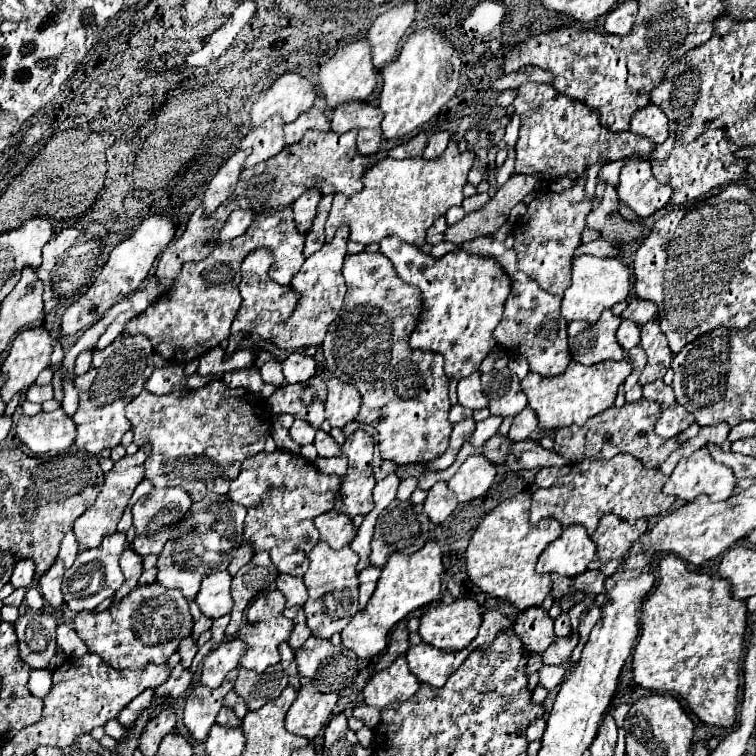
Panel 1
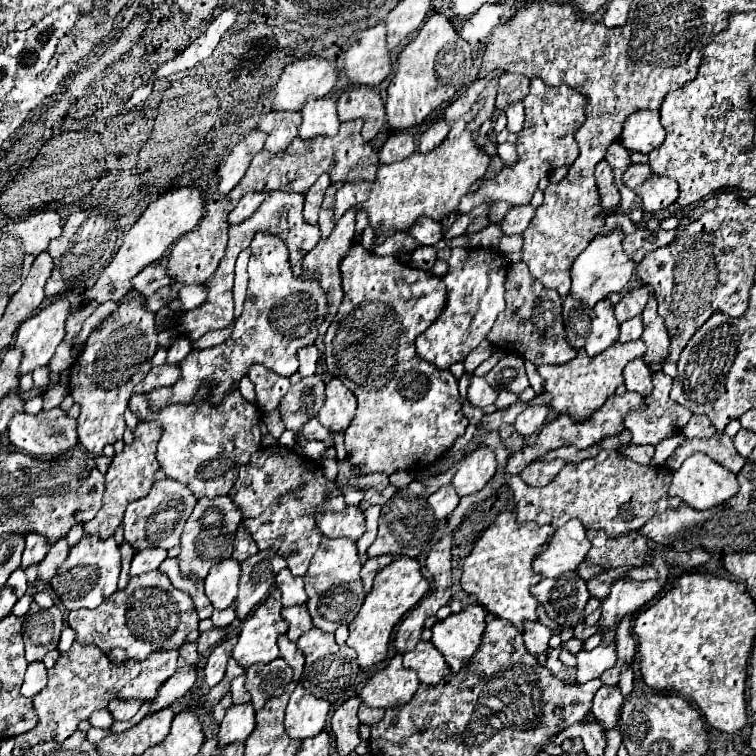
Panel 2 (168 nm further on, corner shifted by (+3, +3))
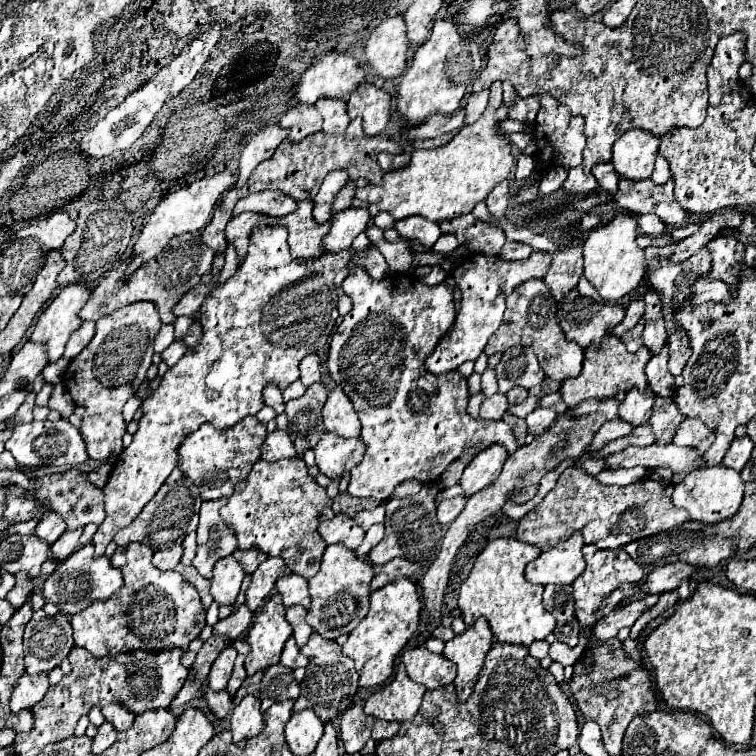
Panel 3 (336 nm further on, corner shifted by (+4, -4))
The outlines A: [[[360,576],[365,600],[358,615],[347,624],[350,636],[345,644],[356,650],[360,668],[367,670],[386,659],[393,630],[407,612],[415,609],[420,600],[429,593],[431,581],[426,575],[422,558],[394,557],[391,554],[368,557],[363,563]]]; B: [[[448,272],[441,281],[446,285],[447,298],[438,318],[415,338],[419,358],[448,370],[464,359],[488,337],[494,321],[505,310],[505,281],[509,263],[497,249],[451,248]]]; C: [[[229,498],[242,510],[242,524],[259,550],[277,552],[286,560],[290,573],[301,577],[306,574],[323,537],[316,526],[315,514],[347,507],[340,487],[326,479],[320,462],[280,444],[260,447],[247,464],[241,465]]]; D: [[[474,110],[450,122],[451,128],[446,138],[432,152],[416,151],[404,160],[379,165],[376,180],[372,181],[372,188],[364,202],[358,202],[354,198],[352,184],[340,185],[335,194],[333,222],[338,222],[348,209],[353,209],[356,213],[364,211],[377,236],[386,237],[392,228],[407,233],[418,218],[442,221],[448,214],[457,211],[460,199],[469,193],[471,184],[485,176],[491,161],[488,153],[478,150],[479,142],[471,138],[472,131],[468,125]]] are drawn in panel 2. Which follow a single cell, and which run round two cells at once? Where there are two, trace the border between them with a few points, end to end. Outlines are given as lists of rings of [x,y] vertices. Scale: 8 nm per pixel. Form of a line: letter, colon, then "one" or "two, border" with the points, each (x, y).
A: two, border (395, 557), (375, 574), (371, 589), (365, 595)
B: one
C: one
D: one

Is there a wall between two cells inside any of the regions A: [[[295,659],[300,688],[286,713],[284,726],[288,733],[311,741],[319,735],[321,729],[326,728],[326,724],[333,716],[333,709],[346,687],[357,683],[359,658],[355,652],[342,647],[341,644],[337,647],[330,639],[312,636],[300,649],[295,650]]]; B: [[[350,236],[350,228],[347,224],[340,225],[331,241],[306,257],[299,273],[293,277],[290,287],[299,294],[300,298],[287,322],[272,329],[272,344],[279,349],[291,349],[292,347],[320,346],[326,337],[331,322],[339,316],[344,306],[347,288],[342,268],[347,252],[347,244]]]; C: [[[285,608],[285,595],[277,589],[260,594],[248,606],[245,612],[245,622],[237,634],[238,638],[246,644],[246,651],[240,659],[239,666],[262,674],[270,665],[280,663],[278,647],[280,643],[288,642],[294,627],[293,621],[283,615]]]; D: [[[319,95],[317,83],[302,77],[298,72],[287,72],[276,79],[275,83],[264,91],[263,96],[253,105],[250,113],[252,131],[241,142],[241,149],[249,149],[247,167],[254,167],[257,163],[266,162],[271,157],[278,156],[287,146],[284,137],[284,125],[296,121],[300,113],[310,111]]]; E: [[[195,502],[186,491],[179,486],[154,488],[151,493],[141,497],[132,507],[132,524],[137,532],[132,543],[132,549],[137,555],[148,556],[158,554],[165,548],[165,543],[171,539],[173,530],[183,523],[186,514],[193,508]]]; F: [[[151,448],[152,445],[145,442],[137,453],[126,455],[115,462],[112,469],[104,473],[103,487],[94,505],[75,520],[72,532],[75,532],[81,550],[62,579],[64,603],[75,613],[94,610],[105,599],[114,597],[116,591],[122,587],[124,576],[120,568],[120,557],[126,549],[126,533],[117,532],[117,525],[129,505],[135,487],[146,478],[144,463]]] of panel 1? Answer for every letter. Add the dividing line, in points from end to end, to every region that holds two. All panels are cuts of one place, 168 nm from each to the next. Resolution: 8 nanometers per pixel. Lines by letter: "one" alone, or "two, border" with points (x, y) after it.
A: two, border (298, 677), (306, 676), (322, 693), (335, 692), (340, 694)
B: one
C: one
D: two, border (285, 124), (276, 113), (252, 128)
E: one
F: two, border (116, 532), (107, 535), (94, 547), (84, 547), (81, 549)

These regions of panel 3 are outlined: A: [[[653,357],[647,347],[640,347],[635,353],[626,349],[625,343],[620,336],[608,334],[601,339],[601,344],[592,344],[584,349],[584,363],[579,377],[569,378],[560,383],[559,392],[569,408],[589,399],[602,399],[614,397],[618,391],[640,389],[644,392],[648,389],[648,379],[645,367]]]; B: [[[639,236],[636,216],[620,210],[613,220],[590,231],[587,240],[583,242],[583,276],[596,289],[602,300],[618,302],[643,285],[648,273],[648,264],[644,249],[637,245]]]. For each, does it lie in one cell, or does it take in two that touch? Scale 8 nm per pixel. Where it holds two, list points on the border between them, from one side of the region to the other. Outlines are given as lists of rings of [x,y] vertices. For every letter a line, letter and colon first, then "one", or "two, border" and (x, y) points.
A: one
B: one

